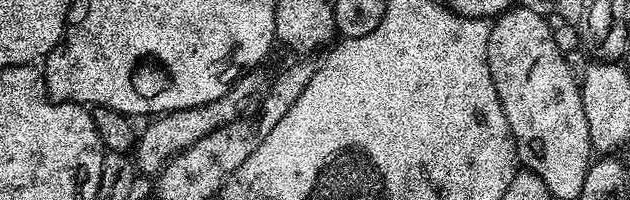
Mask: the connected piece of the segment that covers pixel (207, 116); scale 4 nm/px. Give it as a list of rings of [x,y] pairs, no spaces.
[[[253,69],[245,73],[218,101],[210,101],[206,105],[198,105],[181,111],[169,111],[166,115],[157,115],[145,131],[139,132],[134,148],[134,164],[141,176],[159,175],[161,169],[167,165],[178,153],[182,153],[194,141],[202,141],[214,129],[226,126],[227,123],[237,123],[240,119],[247,119],[259,111],[262,101],[272,87],[273,76],[267,75],[264,69]]]

